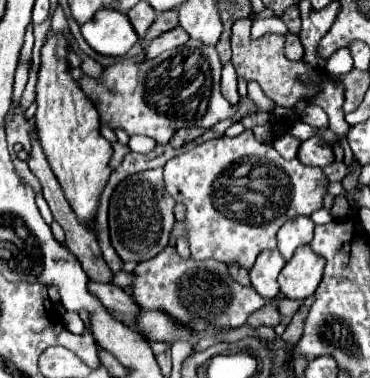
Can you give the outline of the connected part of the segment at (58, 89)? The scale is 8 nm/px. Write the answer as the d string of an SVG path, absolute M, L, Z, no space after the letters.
M50 31L48 33L48 39L46 39L46 45L42 47L42 67L40 67L40 77L38 77L38 85L36 85L36 103L38 103L38 111L36 111L36 115L34 115L34 119L36 119L36 133L38 133L38 141L40 141L40 145L42 145L42 149L44 149L44 153L46 153L46 159L48 159L48 165L50 165L50 169L52 169L52 173L56 175L56 179L58 179L58 183L60 183L60 187L62 187L62 191L64 191L64 197L66 197L66 201L72 205L72 211L76 213L76 217L78 217L78 221L84 225L84 227L88 227L88 229L92 229L94 231L94 235L96 235L96 229L94 229L94 217L96 217L96 213L98 213L98 205L100 205L100 195L102 195L102 191L104 191L104 187L106 187L106 183L108 183L108 179L110 179L110 175L112 175L112 167L110 167L110 157L112 157L112 145L100 135L100 117L98 117L98 111L96 111L96 107L94 107L94 103L84 95L84 91L80 89L80 85L68 75L68 69L70 69L70 65L68 65L68 59L66 59L66 51L68 51L68 41L62 37L62 35L58 35L56 31Z

